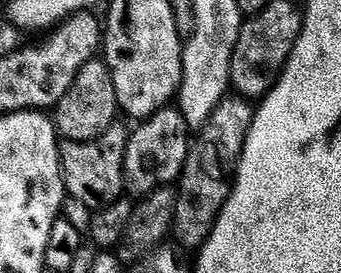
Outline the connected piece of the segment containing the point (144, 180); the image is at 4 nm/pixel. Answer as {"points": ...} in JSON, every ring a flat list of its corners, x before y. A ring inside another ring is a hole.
{"points":[[174,106,163,108,162,111,151,116,149,120,139,123,135,128,138,129,135,132,133,129,126,141,126,153,124,154,125,191,138,196,137,198,146,198,170,186,170,183,173,185,187,171,188,165,186,165,186,159,190,156,190,136,192,136,192,129,186,124,186,119,182,116,182,113]]}

